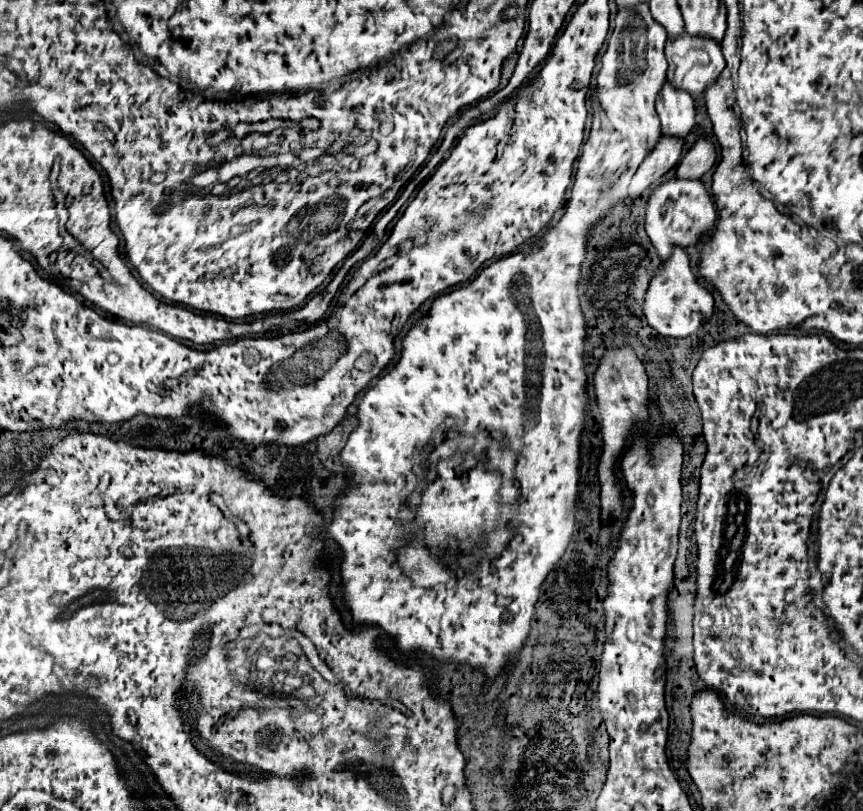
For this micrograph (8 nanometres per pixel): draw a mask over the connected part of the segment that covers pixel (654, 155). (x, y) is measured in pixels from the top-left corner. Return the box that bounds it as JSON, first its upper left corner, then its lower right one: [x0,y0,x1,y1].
[628,136,682,198]

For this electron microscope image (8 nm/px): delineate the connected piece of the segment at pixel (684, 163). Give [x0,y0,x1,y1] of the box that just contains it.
[676,138,716,178]

